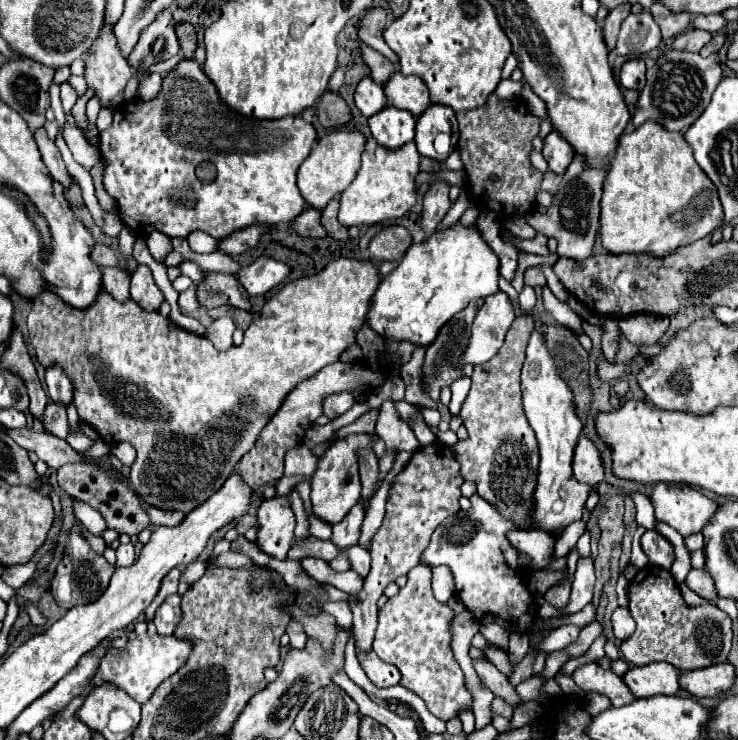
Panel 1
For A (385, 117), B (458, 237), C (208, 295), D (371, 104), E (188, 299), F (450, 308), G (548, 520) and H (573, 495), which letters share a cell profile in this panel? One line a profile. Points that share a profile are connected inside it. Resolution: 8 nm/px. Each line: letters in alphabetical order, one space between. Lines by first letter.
A
B F
C
D
E
G H

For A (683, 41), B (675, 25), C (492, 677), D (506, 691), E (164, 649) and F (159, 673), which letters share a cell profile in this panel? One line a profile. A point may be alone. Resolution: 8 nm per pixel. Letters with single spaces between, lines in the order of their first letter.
A
B
C D
E F

